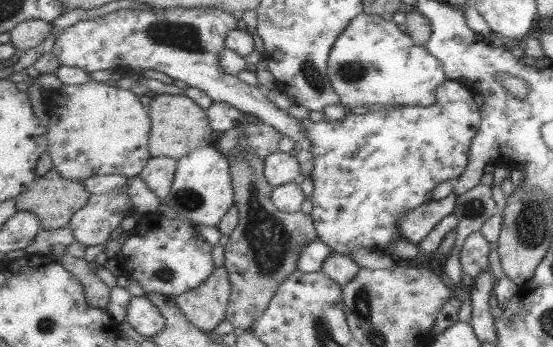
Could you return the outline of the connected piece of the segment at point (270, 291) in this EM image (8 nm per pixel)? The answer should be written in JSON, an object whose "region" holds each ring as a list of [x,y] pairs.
{"region":[[[240,153],[232,157],[230,170],[232,170],[232,181],[234,186],[234,201],[238,206],[240,223],[231,233],[225,245],[225,267],[229,270],[233,293],[229,307],[227,308],[227,320],[233,328],[249,331],[269,309],[272,299],[277,295],[278,289],[295,272],[299,271],[299,260],[303,250],[318,241],[319,235],[317,226],[311,214],[303,213],[301,210],[296,213],[288,213],[277,208],[273,202],[274,186],[270,184],[265,176],[265,160],[260,159],[256,153]]]}

